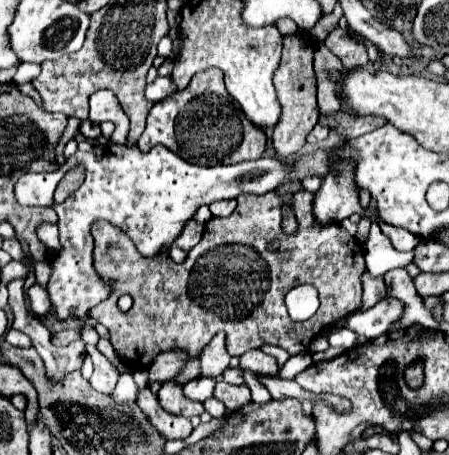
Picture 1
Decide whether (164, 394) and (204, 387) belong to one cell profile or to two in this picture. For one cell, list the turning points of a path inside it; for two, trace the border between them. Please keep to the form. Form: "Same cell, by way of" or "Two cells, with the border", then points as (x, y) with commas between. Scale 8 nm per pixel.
Two cells, with the border (183, 385), (184, 394), (188, 398), (204, 403)

